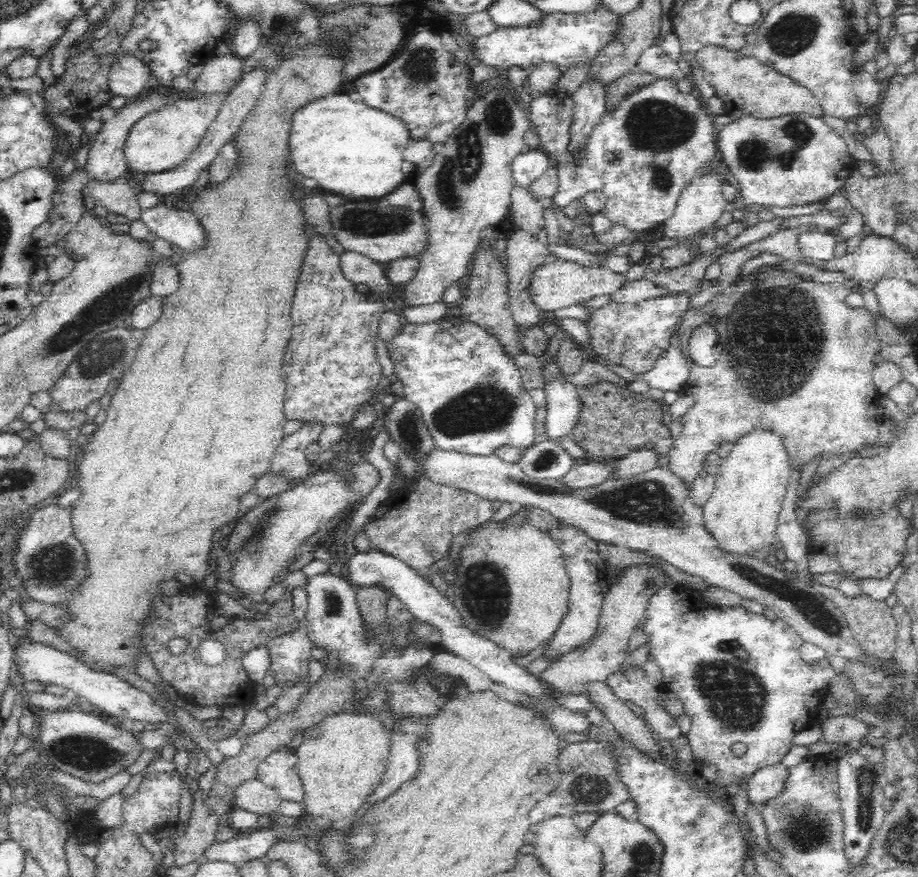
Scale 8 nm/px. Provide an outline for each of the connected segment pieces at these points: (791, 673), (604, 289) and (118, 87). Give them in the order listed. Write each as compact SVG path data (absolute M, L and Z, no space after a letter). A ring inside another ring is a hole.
M669 575L664 576L664 584L650 597L644 616L642 616L642 619L638 622L634 632L636 632L636 630L642 630L642 634L646 636L645 644L648 645L647 658L654 661L656 667L660 669L660 673L662 673L662 681L660 681L658 685L659 691L674 692L674 694L678 696L678 700L682 702L686 716L692 720L692 726L690 726L690 730L688 730L688 734L686 734L686 742L688 742L688 746L690 746L693 760L698 766L707 764L713 769L713 784L717 788L721 788L721 790L726 790L726 788L732 786L732 784L742 784L742 780L750 780L760 768L780 764L788 755L788 752L795 746L794 736L800 734L804 728L818 721L819 709L825 697L830 693L830 682L837 676L827 659L822 659L814 664L807 664L807 662L804 661L803 657L799 654L803 644L802 638L792 626L789 626L780 618L770 621L762 614L748 612L744 607L727 608L726 606L712 604L704 594L700 593L700 590L695 591L680 586L676 581L670 578ZM739 653L746 653L745 659L742 659ZM736 742L744 744L748 749L744 756L734 756L732 746L734 746Z
M553 258L549 263L540 266L532 276L530 284L530 299L542 312L555 311L557 308L582 304L595 296L609 296L626 285L626 276L617 274L608 268L600 266L582 266L576 262L566 262Z
M126 54L111 67L108 86L116 96L138 96L150 80L150 69L141 60Z

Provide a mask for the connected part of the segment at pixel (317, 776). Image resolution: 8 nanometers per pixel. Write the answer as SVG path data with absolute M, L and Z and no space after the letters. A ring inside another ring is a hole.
M356 711L334 713L305 731L302 744L294 751L304 790L305 816L324 816L336 825L343 824L378 788L385 773L392 734L378 719Z

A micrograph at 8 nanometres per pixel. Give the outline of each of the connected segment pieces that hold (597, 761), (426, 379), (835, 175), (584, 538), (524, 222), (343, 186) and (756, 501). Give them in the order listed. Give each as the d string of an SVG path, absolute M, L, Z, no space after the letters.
M608 742L568 743L560 753L562 780L554 792L536 804L530 811L532 826L536 826L546 818L554 816L573 817L575 814L594 812L597 815L614 811L620 804L632 801L632 793L628 785L622 781L620 761L614 755L617 744Z
M452 310L444 317L438 318L438 320L432 320L432 322L426 322L426 324L404 322L398 334L396 334L392 340L388 340L388 344L385 346L387 346L388 356L390 356L392 364L394 364L393 374L396 375L396 378L398 378L404 386L403 396L410 402L413 402L421 410L423 421L430 431L431 437L434 439L438 449L486 456L492 454L495 448L502 445L512 445L516 448L525 449L539 439L535 435L534 430L534 419L537 407L534 401L532 401L532 397L528 394L528 390L524 388L523 376L522 373L520 373L518 365L516 365L515 357L508 355L504 345L500 343L498 337L496 337L496 334L488 332L488 329L480 327L479 324L469 321L459 312Z
M786 114L767 120L742 117L738 121L717 129L717 151L722 155L730 174L736 178L738 196L725 204L724 211L733 212L750 206L792 207L812 203L825 203L846 185L850 173L856 169L856 161L850 156L844 138L838 136L822 117L805 114Z
M568 523L550 527L549 535L559 544L564 555L565 569L569 578L568 612L551 638L550 647L544 656L556 661L558 656L584 644L592 638L598 628L599 615L605 594L609 590L606 561L600 556L598 542L584 530Z
M516 182L510 195L509 216L511 216L515 226L543 237L545 208L532 198L526 188L519 186Z
M328 95L304 106L294 114L290 134L291 160L296 171L308 178L315 178L322 188L344 200L384 202L384 198L395 192L407 179L401 166L404 152L412 141L407 125L396 116L370 108L364 102L356 102L350 96Z
M754 428L739 434L730 452L721 458L715 487L703 507L703 521L724 551L751 555L775 542L776 516L788 488L790 462L784 440L772 430Z

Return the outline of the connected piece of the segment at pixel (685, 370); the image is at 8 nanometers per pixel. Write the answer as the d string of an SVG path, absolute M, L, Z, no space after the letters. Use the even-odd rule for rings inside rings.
M672 345L664 349L653 364L652 370L643 376L633 376L624 367L607 364L607 367L620 375L627 382L644 380L649 388L679 393L681 386L686 384L690 372L691 362L686 357L684 349Z

